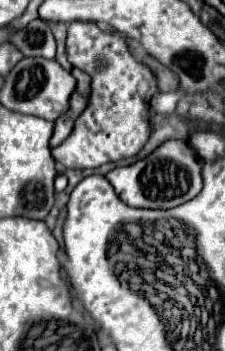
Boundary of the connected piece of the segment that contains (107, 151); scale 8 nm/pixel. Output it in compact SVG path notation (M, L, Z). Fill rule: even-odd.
M81 20L69 24L67 58L83 72L93 70L91 100L85 112L75 120L71 136L61 146L53 148L53 158L65 168L85 170L139 154L153 132L153 124L149 120L151 100L159 92L157 78L151 68L135 58L127 38Z

